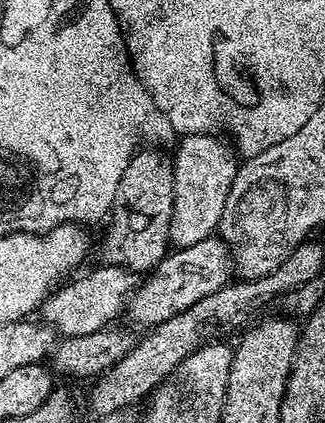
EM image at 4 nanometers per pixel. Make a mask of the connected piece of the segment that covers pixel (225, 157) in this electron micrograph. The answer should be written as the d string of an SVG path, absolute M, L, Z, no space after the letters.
M184 135L176 148L172 161L174 202L173 214L170 216L170 240L176 249L183 249L212 237L218 229L224 214L225 200L236 178L239 160L232 145L218 135Z

